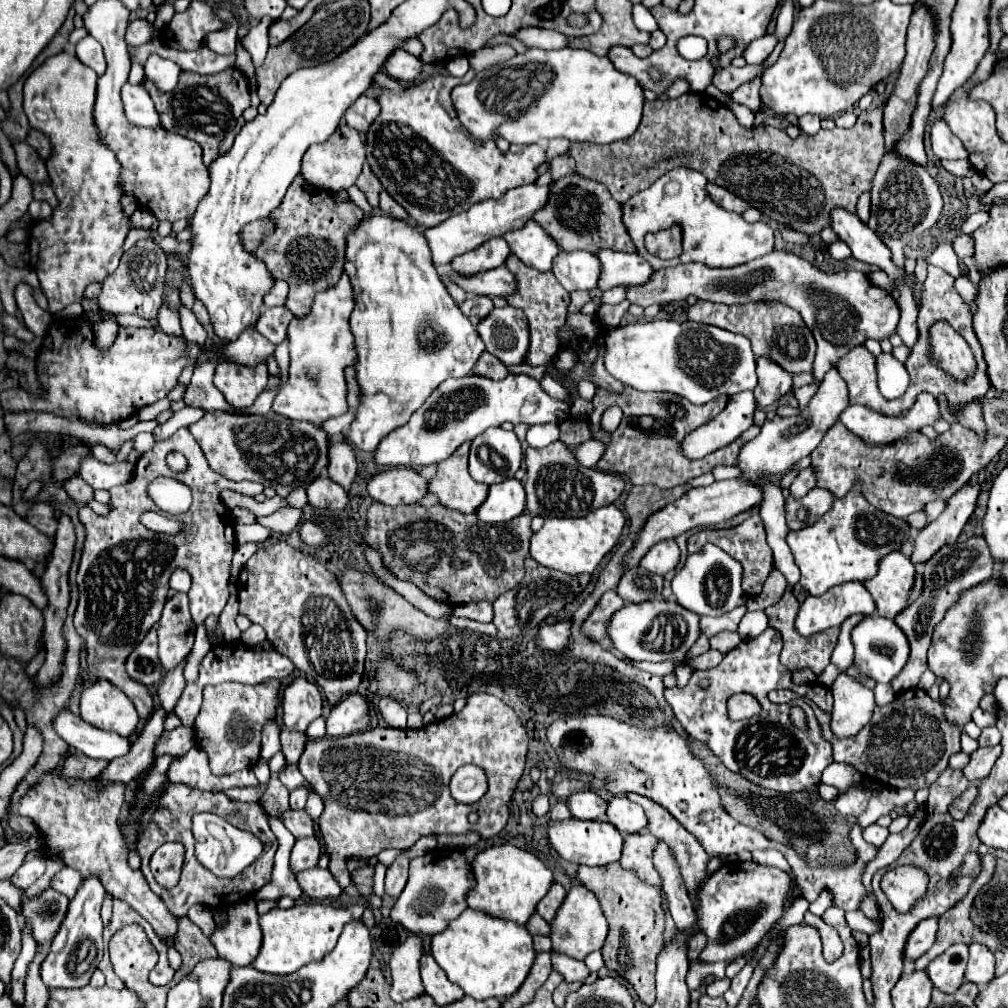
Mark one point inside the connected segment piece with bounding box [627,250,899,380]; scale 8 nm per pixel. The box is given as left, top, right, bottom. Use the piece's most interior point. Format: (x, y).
(842, 309)

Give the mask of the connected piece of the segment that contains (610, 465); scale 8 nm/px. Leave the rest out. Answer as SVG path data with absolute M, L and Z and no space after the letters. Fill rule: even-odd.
M627 386L623 392L607 392L607 390L599 388L593 398L593 406L595 408L593 408L587 424L589 424L591 436L605 444L605 452L603 452L601 460L597 462L597 468L605 470L605 472L621 474L621 476L629 478L633 484L655 484L659 488L673 488L673 486L683 484L689 478L711 472L711 468L717 464L733 466L735 458L739 454L739 446L743 446L743 442L749 442L751 438L755 438L759 434L759 426L753 424L747 432L743 432L729 446L723 446L701 460L689 460L683 456L683 448L681 448L685 436L691 434L695 428L711 422L717 414L721 414L723 408L727 406L727 398L715 398L703 406L693 406L687 398L679 398L675 394L639 392L631 386ZM613 404L621 406L623 420L613 434L605 434L599 428L599 420L601 420L603 410Z

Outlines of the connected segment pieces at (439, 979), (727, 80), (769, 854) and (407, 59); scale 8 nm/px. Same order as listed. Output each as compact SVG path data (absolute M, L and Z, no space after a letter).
M425 954L421 958L421 978L425 992L435 1000L435 1004L445 1006L447 1002L455 1002L463 998L463 990L459 990L457 984L453 984L443 970L437 966L437 962L431 958L431 954Z
M745 64L743 68L735 68L735 66L727 66L727 68L719 68L713 74L713 84L721 90L721 92L735 92L741 84L753 80L755 76L759 76L763 72L763 64Z
M757 850L757 852L753 852L753 860L759 862L759 864L775 866L775 868L781 868L781 870L789 872L789 864L783 858L783 854L779 854L779 850Z
M395 50L391 58L385 60L385 72L399 82L413 82L419 76L421 66L423 62L405 50Z

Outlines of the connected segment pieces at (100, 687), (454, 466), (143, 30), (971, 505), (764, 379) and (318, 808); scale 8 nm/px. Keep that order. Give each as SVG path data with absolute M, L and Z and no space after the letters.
M97 680L81 694L81 718L95 728L131 736L139 724L139 714L129 696L109 680Z
M469 444L459 446L447 460L437 464L435 478L429 480L429 492L439 496L441 504L463 514L473 514L487 498L487 484L475 482L467 470Z
M133 20L127 26L125 40L127 40L127 44L141 46L141 44L153 40L153 34L155 34L155 26L153 24L149 24L147 20Z
M967 484L963 486L963 490L957 490L957 494L953 494L947 500L947 506L939 514L939 518L929 522L919 532L911 556L915 564L925 564L943 544L953 544L959 538L963 526L967 524L969 516L975 510L979 492L981 492L979 484Z
M767 356L757 358L757 376L759 384L755 388L755 400L761 408L777 404L777 400L785 396L793 386L791 374Z
M309 788L309 800L307 800L307 814L313 818L313 820L317 820L319 816L321 816L321 812L323 812L323 800Z

